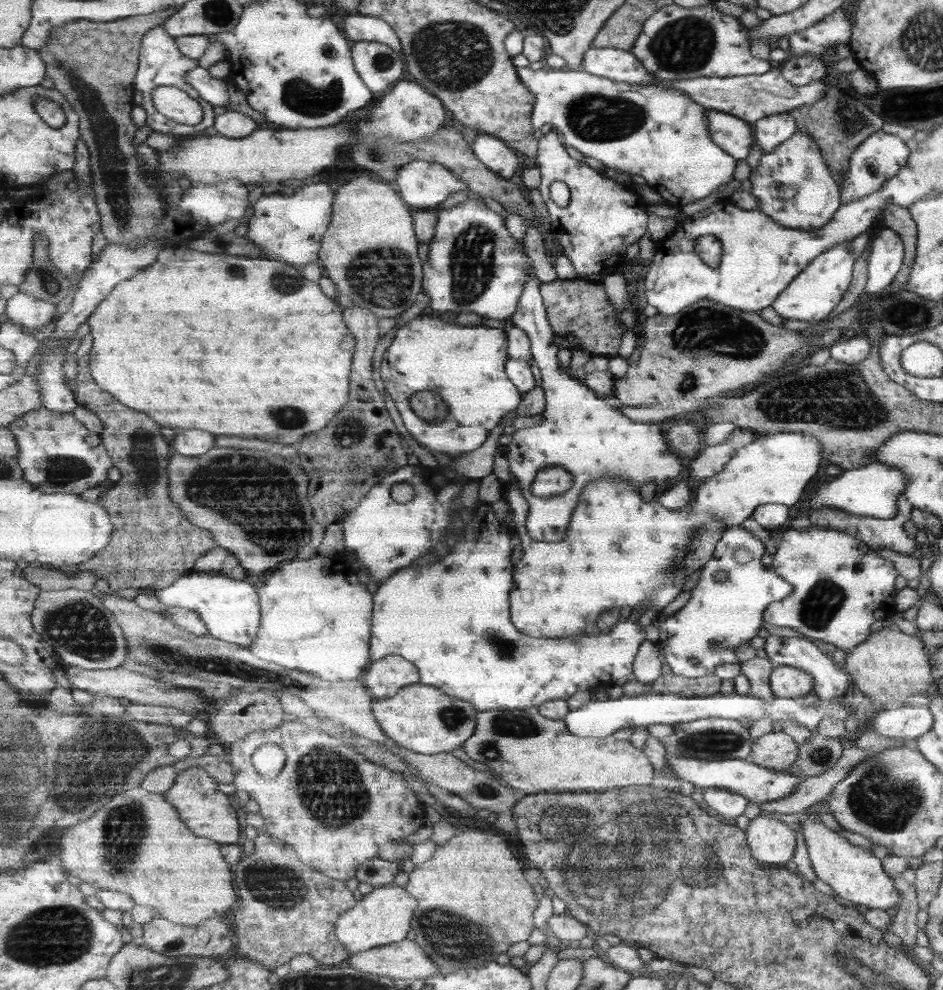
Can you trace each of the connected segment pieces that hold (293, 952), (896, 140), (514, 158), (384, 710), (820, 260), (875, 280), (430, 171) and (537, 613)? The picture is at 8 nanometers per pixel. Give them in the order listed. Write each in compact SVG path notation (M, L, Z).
M265 831L260 832L256 838L255 851L246 854L238 865L235 880L236 886L240 888L240 908L236 908L236 914L233 915L236 920L236 952L252 961L259 961L272 971L291 963L296 955L303 954L315 956L323 966L346 966L352 958L352 952L337 934L338 922L340 917L354 908L359 901L344 880L324 876L320 870L306 866L298 856L294 846Z
M882 130L873 132L850 156L848 169L844 172L844 180L840 181L841 203L849 204L877 192L878 189L892 178L907 162L910 150L905 140L899 136L886 134Z
M479 133L474 148L478 156L488 168L510 179L516 176L518 170L522 171L524 160L520 160L522 154L515 151L508 143L494 135Z
M423 683L405 687L392 698L376 697L375 700L376 717L393 741L426 755L462 753L478 730L480 712L474 704Z
M848 242L828 248L826 252L822 252L820 256L814 258L812 263L808 264L771 304L776 314L783 320L804 320L812 325L816 325L825 318L836 308L850 286L855 263L850 252L852 252L852 245L851 242Z
M882 228L868 242L868 280L865 295L878 295L896 279L903 268L905 252L899 235L890 228Z
M418 160L406 164L398 179L401 196L412 208L438 210L442 202L458 192L468 192L470 183L440 163Z
M781 432L764 435L754 443L740 448L726 464L723 471L704 480L696 488L696 495L690 505L680 510L664 506L658 498L648 502L634 482L622 476L602 476L588 486L583 498L575 510L567 537L560 542L542 542L532 538L528 530L531 502L524 496L522 483L517 478L503 489L504 498L514 510L515 532L523 546L524 555L514 566L514 586L510 590L510 612L512 622L518 630L535 638L568 638L584 636L590 626L596 626L600 616L610 610L622 610L631 606L640 610L657 610L661 613L670 606L682 590L686 588L686 558L692 550L692 542L700 528L710 522L720 522L722 526L741 525L763 504L784 504L790 507L796 504L812 477L820 470L822 464L822 443L814 435L804 433L792 434Z

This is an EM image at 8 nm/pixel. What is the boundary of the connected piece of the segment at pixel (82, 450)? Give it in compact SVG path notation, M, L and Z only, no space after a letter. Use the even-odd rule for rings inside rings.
M42 407L8 427L16 434L22 449L18 460L24 469L25 479L43 492L81 495L106 482L115 466L103 435L88 430L74 414L60 416L58 412Z

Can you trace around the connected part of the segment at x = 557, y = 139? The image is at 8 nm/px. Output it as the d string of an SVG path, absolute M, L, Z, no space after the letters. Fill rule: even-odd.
M548 129L540 134L540 140L536 166L540 168L544 181L538 189L545 198L557 245L564 249L582 277L617 272L623 267L632 269L636 261L628 258L628 250L648 234L649 204L631 186L572 157L561 133ZM556 180L564 181L570 187L573 197L566 208L558 206L550 196L550 186Z

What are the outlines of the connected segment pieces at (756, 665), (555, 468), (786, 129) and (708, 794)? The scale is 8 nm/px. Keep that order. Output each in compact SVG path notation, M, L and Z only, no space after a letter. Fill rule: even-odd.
M754 657L741 662L741 674L751 685L749 695L759 700L773 700L774 696L770 689L769 679L772 673L773 664L770 660Z
M551 464L540 470L532 482L532 493L548 498L569 491L574 484L574 476L561 465Z
M788 113L764 116L753 123L753 127L756 130L756 146L762 154L774 151L797 131L796 123Z
M704 788L703 799L719 818L736 819L744 814L749 800L741 794L724 789Z

